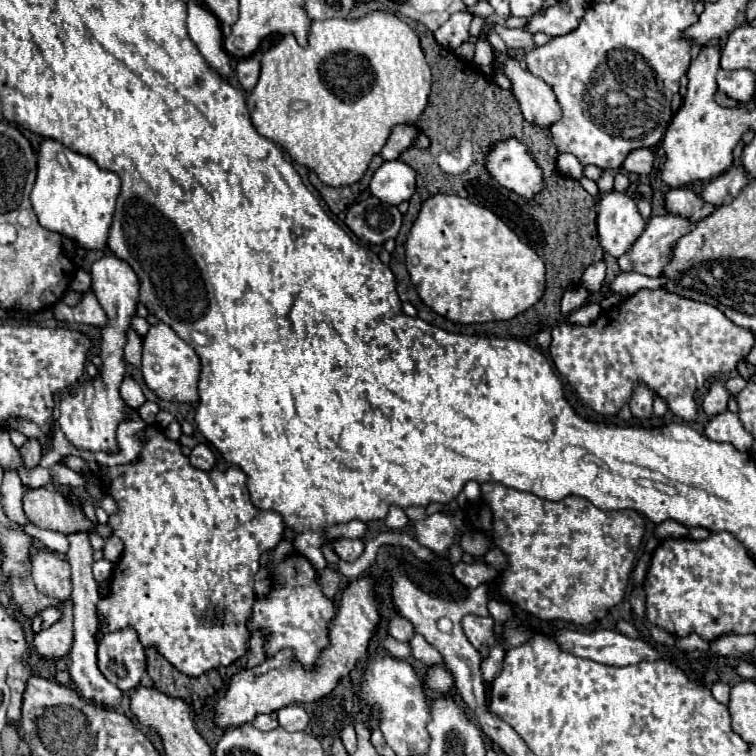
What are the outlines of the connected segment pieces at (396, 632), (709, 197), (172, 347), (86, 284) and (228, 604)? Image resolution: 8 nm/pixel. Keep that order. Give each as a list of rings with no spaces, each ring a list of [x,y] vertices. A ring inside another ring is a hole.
[[[395,616],[389,622],[389,634],[399,642],[409,642],[415,636],[415,628],[411,628],[409,620],[403,620],[401,616]]]
[[[735,164],[727,172],[717,176],[715,180],[707,182],[707,186],[701,192],[701,198],[715,206],[729,204],[749,180],[751,180],[751,176],[747,176],[747,172],[743,172],[743,168],[739,168],[739,164]]]
[[[157,322],[149,328],[143,338],[143,362],[141,372],[145,384],[157,394],[157,398],[167,402],[197,402],[199,400],[199,374],[201,362],[197,352],[177,336],[177,332],[163,322]]]
[[[83,266],[79,267],[70,284],[70,289],[79,293],[84,293],[85,291],[89,290],[90,286],[91,286],[90,273],[87,272]]]
[[[147,426],[143,432],[137,434],[139,440],[143,442],[143,450],[139,454],[139,458],[135,462],[127,462],[121,466],[101,466],[105,470],[103,474],[103,482],[107,484],[107,492],[109,496],[115,500],[117,504],[117,512],[109,516],[107,526],[113,530],[115,536],[119,536],[125,544],[123,550],[123,558],[119,560],[119,564],[115,566],[113,572],[113,580],[111,580],[111,588],[109,594],[105,598],[99,600],[97,604],[97,614],[103,618],[103,634],[107,632],[115,632],[119,628],[135,628],[139,642],[147,648],[153,646],[157,648],[157,652],[161,656],[165,656],[175,668],[179,668],[179,672],[187,674],[187,676],[201,676],[211,668],[221,668],[221,666],[231,666],[235,660],[243,658],[247,654],[247,642],[251,636],[251,630],[247,628],[247,620],[251,620],[251,608],[255,602],[255,592],[253,592],[253,576],[259,570],[259,558],[261,554],[265,554],[267,550],[273,550],[281,540],[283,540],[283,520],[277,512],[261,512],[257,510],[251,500],[249,500],[249,492],[247,492],[247,476],[237,468],[231,466],[225,472],[221,470],[197,470],[191,468],[187,456],[181,452],[179,442],[169,440],[157,426]]]

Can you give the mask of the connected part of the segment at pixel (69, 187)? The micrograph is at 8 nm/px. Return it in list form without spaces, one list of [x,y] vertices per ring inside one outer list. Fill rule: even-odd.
[[[41,140],[37,150],[37,180],[31,192],[31,204],[43,228],[69,236],[87,250],[103,248],[107,244],[107,232],[119,188],[119,176],[111,170],[101,170],[93,158],[73,152],[57,140]]]

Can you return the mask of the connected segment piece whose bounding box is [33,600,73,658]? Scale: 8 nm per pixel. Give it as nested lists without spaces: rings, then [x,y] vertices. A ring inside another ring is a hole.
[[[71,600],[65,602],[65,614],[63,618],[41,630],[39,634],[35,634],[35,650],[41,656],[47,658],[61,658],[71,650],[71,642],[73,642],[73,626],[71,626]]]

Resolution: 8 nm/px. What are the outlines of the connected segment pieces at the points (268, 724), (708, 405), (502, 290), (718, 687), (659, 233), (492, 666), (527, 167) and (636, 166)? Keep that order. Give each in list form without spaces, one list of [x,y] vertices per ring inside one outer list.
[[[277,712],[259,714],[259,716],[253,720],[253,726],[259,728],[259,730],[263,730],[263,732],[269,732],[269,730],[277,728],[277,726],[279,726],[279,722],[277,722]]]
[[[715,382],[707,396],[703,398],[703,412],[707,414],[707,418],[713,418],[721,412],[727,410],[727,400],[729,400],[729,392],[725,390],[725,386],[721,382]]]
[[[435,194],[431,196],[429,200],[423,202],[421,206],[421,212],[409,232],[409,238],[407,238],[407,270],[409,270],[409,276],[411,276],[411,282],[417,290],[417,294],[421,296],[421,300],[431,308],[435,310],[437,314],[445,316],[447,320],[455,322],[455,324],[481,324],[481,322],[493,322],[493,320],[511,320],[513,316],[525,312],[527,308],[531,308],[541,296],[543,296],[543,290],[545,290],[545,266],[543,266],[543,260],[537,256],[537,252],[533,248],[529,248],[527,244],[523,244],[519,240],[519,236],[499,218],[495,216],[489,208],[483,208],[483,206],[477,206],[473,202],[469,202],[467,198],[461,198],[461,196],[453,196],[453,194]]]
[[[717,682],[717,684],[711,688],[711,692],[713,692],[713,696],[715,696],[717,702],[721,702],[721,704],[729,704],[729,692],[731,692],[731,688],[729,688],[727,684]]]
[[[655,216],[649,218],[645,232],[637,238],[631,252],[621,256],[619,268],[623,272],[639,272],[645,276],[661,276],[663,268],[671,262],[673,246],[685,236],[693,224],[683,216]]]
[[[495,646],[495,648],[491,648],[491,652],[489,652],[489,656],[483,660],[483,664],[481,664],[481,672],[483,672],[483,680],[485,680],[485,684],[489,686],[491,684],[491,680],[495,680],[495,676],[499,676],[499,668],[501,668],[501,664],[503,664],[503,648],[501,646]]]
[[[515,138],[503,140],[487,154],[489,174],[505,188],[531,200],[543,188],[541,170],[529,150]]]
[[[639,148],[639,150],[633,150],[625,162],[623,162],[623,168],[627,172],[635,172],[635,174],[651,174],[653,170],[653,162],[655,162],[655,156],[649,148]]]

